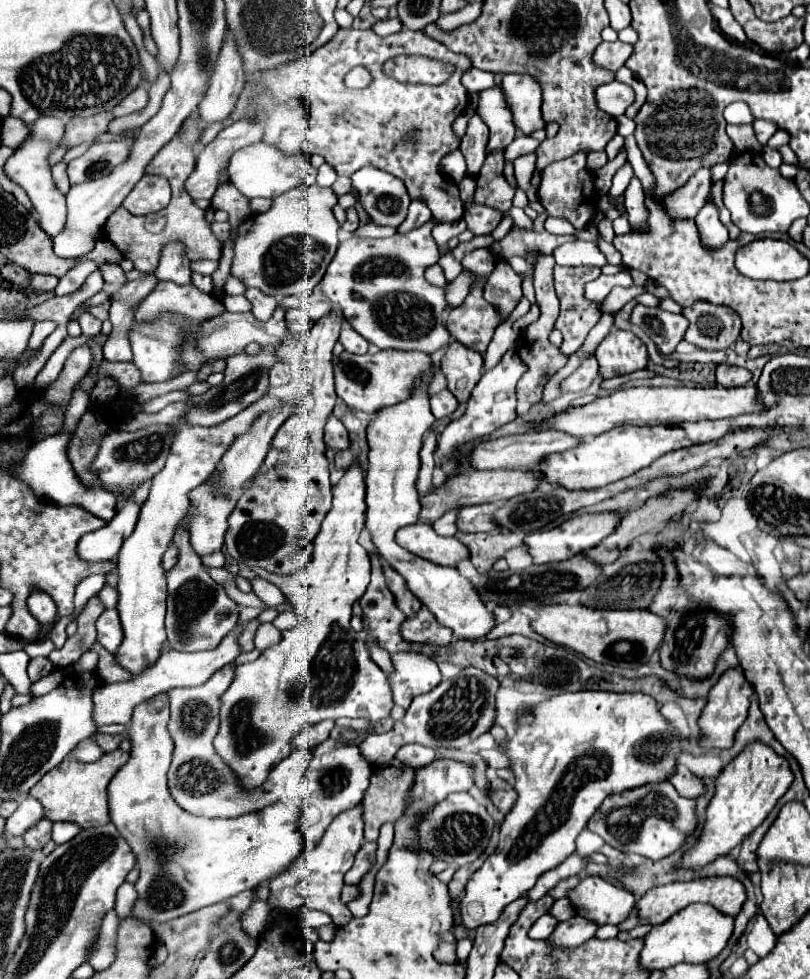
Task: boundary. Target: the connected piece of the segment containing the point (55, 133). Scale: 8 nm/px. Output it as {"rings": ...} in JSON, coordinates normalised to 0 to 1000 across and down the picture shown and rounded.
{"rings":[[[51,118],[41,127],[36,127],[36,139],[26,145],[26,149],[16,155],[16,159],[6,165],[6,178],[26,190],[36,204],[41,206],[46,215],[46,227],[48,231],[68,243],[75,235],[80,235],[80,223],[83,223],[83,212],[80,212],[80,200],[65,190],[65,180],[63,180],[63,170],[60,170],[60,157],[65,151],[73,149],[75,141],[80,135],[80,125],[65,118]]]}

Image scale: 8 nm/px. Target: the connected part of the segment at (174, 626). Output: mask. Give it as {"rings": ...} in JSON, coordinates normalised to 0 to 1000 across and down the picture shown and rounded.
{"rings":[[[221,539],[216,543],[216,554],[221,558],[221,574],[206,584],[206,658],[209,662],[226,666],[263,664],[293,637],[295,619],[280,609],[278,601],[256,586],[248,570],[238,566],[233,558],[233,543]]]}

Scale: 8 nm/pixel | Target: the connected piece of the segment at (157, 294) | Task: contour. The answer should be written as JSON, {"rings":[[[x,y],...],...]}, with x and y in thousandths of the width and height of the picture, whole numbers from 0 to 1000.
{"rings":[[[196,288],[191,296],[169,313],[167,329],[191,327],[196,319],[221,319],[231,323],[238,333],[253,325],[278,319],[275,308],[260,300],[246,298],[238,290],[219,292],[214,288]]]}

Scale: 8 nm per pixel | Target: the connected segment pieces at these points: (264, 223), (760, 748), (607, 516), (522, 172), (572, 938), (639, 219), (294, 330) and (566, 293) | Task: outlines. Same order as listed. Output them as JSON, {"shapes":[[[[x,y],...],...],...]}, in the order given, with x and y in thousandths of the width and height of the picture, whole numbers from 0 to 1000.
{"shapes":[[[[391,188],[367,190],[337,204],[337,210],[325,219],[310,219],[302,227],[298,227],[290,243],[290,261],[285,270],[285,282],[295,284],[305,294],[317,294],[325,300],[332,300],[342,306],[362,300],[381,300],[394,290],[396,284],[416,257],[416,235],[419,229],[411,223],[409,212],[416,208],[416,202],[409,192],[396,192]]],[[[937,756],[922,760],[915,770],[900,778],[883,799],[883,813],[873,823],[870,848],[863,854],[860,862],[841,876],[843,885],[870,885],[883,876],[900,872],[925,854],[957,825],[959,817],[979,801],[979,789],[972,774],[957,770],[957,766]]],[[[742,523],[742,525],[722,525],[722,527],[707,527],[690,535],[688,539],[670,541],[670,543],[658,543],[648,550],[648,556],[653,558],[653,566],[658,568],[660,576],[675,576],[675,574],[690,574],[698,572],[707,566],[730,562],[737,558],[744,550],[749,550],[759,539],[762,533],[767,533],[767,527],[762,523]]],[[[648,157],[648,159],[638,161],[638,163],[633,165],[633,172],[636,172],[636,184],[638,184],[638,188],[651,196],[653,204],[660,206],[663,202],[660,202],[656,190],[653,190],[656,178],[658,178],[658,174],[660,174],[660,157]]],[[[710,936],[700,942],[693,942],[688,946],[688,950],[683,952],[683,956],[678,958],[678,962],[688,962],[690,966],[715,966],[720,964],[725,958],[732,958],[737,952],[737,942],[725,940],[720,936]]],[[[786,182],[779,184],[779,188],[772,194],[772,215],[777,221],[777,229],[784,237],[799,237],[799,225],[801,215],[796,210],[796,200],[791,194],[791,186]]],[[[372,315],[354,317],[352,327],[354,327],[354,335],[357,335],[359,341],[364,341],[364,343],[374,343],[374,341],[379,341],[379,339],[384,337],[384,333],[389,331],[389,329],[381,325],[379,317],[372,317]]],[[[717,272],[717,274],[685,274],[685,296],[693,306],[693,319],[685,329],[685,335],[695,341],[695,360],[707,362],[725,345],[727,337],[740,329],[742,325],[742,308],[727,308],[722,304],[722,288],[737,284],[742,276],[730,274],[730,272]]]]}

